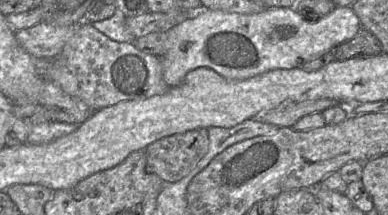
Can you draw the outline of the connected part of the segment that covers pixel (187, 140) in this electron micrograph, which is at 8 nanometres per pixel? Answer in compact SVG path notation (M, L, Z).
M198 128L161 138L145 149L147 171L159 176L164 182L177 182L187 176L209 149L207 128Z

